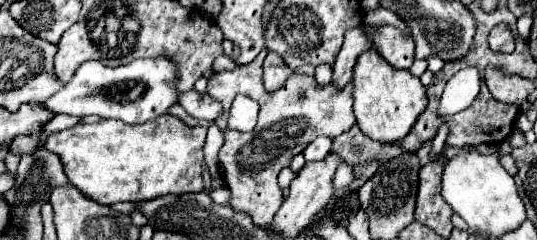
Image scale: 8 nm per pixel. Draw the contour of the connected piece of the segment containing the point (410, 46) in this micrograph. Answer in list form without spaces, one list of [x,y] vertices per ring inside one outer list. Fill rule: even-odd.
[[[381,26],[373,36],[373,46],[381,52],[381,56],[395,68],[411,68],[415,60],[415,42],[411,34],[395,28]]]

